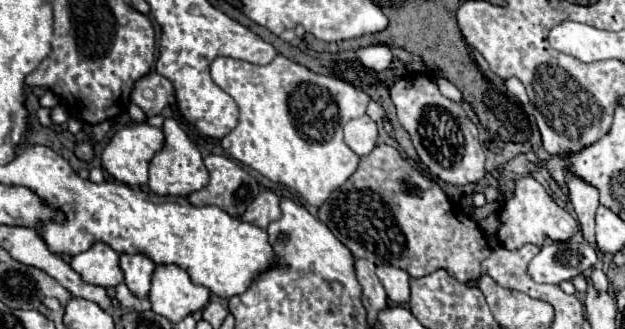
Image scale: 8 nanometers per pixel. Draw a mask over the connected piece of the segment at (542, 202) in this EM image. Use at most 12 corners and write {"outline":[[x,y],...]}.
{"outline":[[532,176],[500,214],[504,248],[570,240],[578,222]]}

